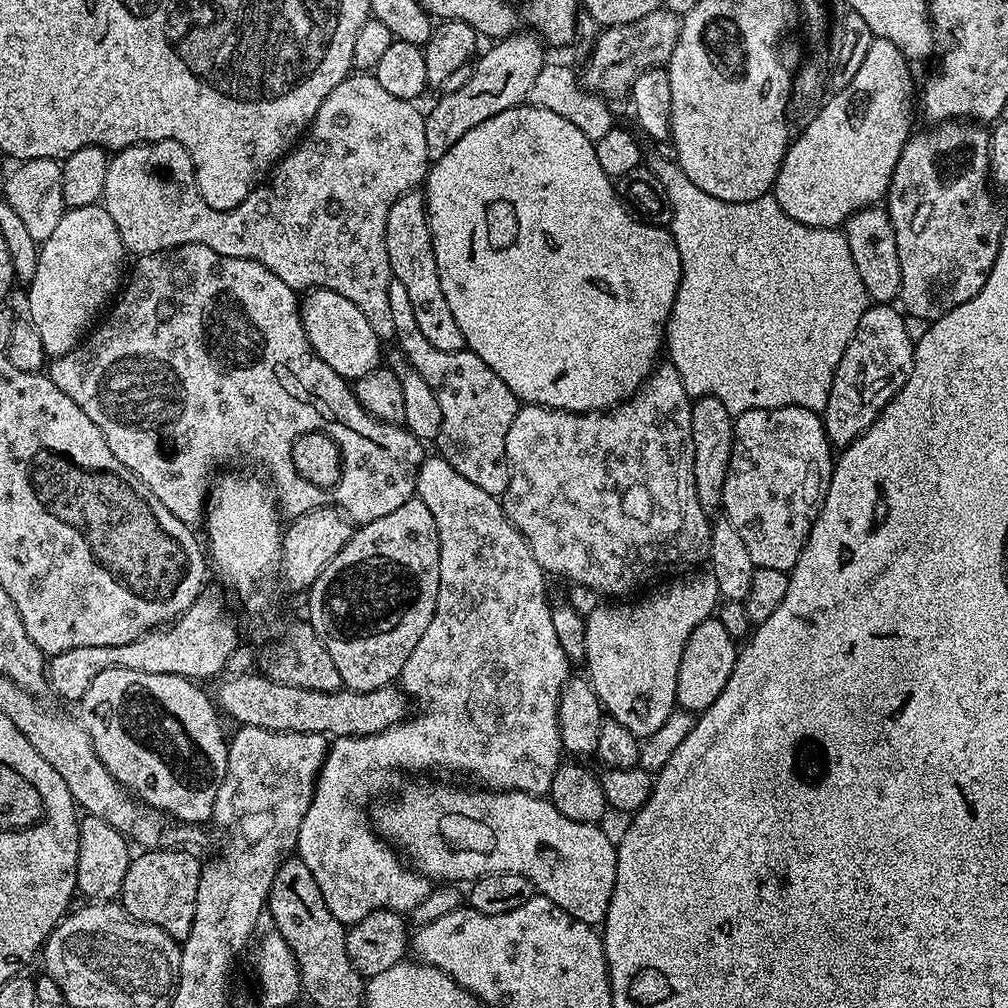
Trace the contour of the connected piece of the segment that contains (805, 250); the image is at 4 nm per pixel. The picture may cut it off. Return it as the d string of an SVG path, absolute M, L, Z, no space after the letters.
M664 156L647 157L646 166L666 186L666 198L670 198L672 222L670 231L678 246L678 258L682 262L682 274L678 294L674 298L672 313L666 329L666 356L680 371L682 386L686 386L689 396L713 396L726 406L731 414L739 414L755 408L781 408L782 406L798 406L817 414L823 413L826 402L830 398L830 386L834 382L834 374L838 370L838 362L842 362L842 354L854 338L854 330L858 330L858 321L870 307L868 291L862 286L862 278L858 278L858 266L854 266L854 258L850 258L850 246L846 242L843 231L835 228L815 228L798 222L793 216L782 210L775 195L759 196L750 202L722 202L722 198L714 198L714 194L706 194L706 190L698 190L680 165Z

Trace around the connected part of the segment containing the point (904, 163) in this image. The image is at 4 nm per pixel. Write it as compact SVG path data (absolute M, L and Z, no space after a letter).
M945 120L935 126L928 127L932 128L926 129L925 132L913 131L912 135L908 137L906 146L898 158L898 166L894 166L894 174L886 197L886 211L890 222L894 226L894 238L898 238L898 266L902 266L902 286L900 287L898 304L913 321L916 319L924 320L923 322L931 322L942 318L950 310L954 310L954 306L962 306L962 302L970 302L970 298L974 298L974 294L978 294L978 290L982 290L982 286L994 266L994 258L998 258L1002 234L1006 230L1004 208L992 197L991 190L993 191L993 189L990 187L988 170L989 129L983 123L967 120Z

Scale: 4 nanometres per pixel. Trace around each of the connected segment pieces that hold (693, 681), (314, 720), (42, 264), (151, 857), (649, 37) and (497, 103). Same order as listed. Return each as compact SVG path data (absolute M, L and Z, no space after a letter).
M709 618L701 622L690 634L686 642L686 650L682 650L682 662L678 666L678 686L676 702L683 711L699 714L706 711L722 694L726 682L730 682L730 674L734 670L737 641L722 626L719 618Z
M263 674L255 675L221 679L221 684L214 691L217 709L225 717L228 715L230 719L237 720L235 723L240 726L258 726L275 732L313 732L329 738L373 736L400 724L410 712L409 697L396 686L369 692L319 692L302 686L286 686Z
M99 203L81 208L68 208L62 222L58 222L57 228L54 229L54 234L50 234L50 238L46 238L39 245L37 272L26 288L28 290L26 316L34 322L38 335L42 337L42 350L46 350L49 358L61 356L77 348L110 298L117 295L122 284L120 271L124 268L124 256L126 257L126 249L118 234L118 226L114 226L114 218L110 218L110 214L106 214L106 210Z
M184 846L144 850L131 861L118 895L122 907L136 919L158 926L170 939L182 942L194 922L202 860Z
M661 6L629 24L605 27L596 39L595 48L587 57L588 69L582 72L582 83L590 92L605 98L631 93L634 78L651 68L667 65L670 54L678 42L681 17Z
M520 35L497 39L493 43L496 45L484 57L481 55L475 61L470 80L459 87L457 92L444 92L441 100L432 109L427 109L424 125L429 161L435 162L442 158L442 154L446 154L446 150L450 150L450 146L454 146L454 142L462 138L462 134L474 130L474 126L486 122L486 118L494 118L494 114L517 108L528 100L534 78L538 78L538 70L542 70L546 63L546 48L535 35Z

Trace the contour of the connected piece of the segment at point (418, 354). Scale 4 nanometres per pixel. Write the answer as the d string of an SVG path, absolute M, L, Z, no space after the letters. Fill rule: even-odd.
M397 280L390 282L390 310L394 310L394 340L400 343L399 355L415 372L422 374L426 386L434 390L434 398L438 398L442 406L442 430L434 442L435 447L440 447L437 448L439 455L450 462L462 478L486 490L486 494L503 497L512 477L506 458L506 433L510 431L510 422L514 422L514 414L522 406L521 401L478 354L467 350L438 350L426 342L422 330L418 330L410 298L402 282Z

